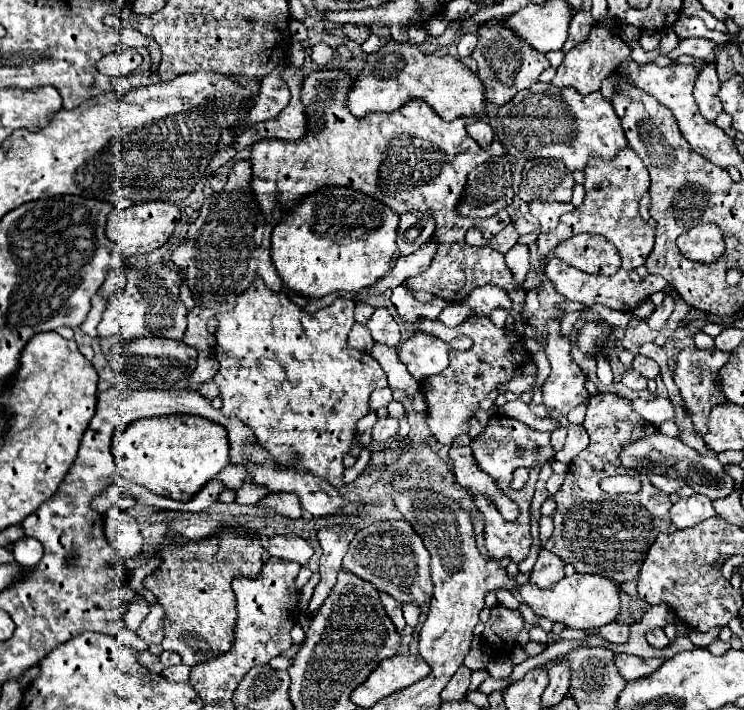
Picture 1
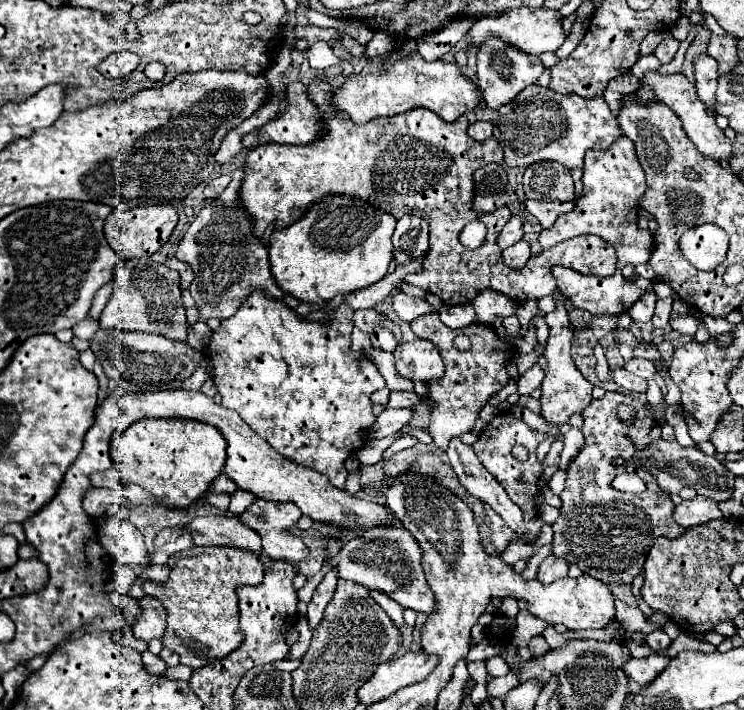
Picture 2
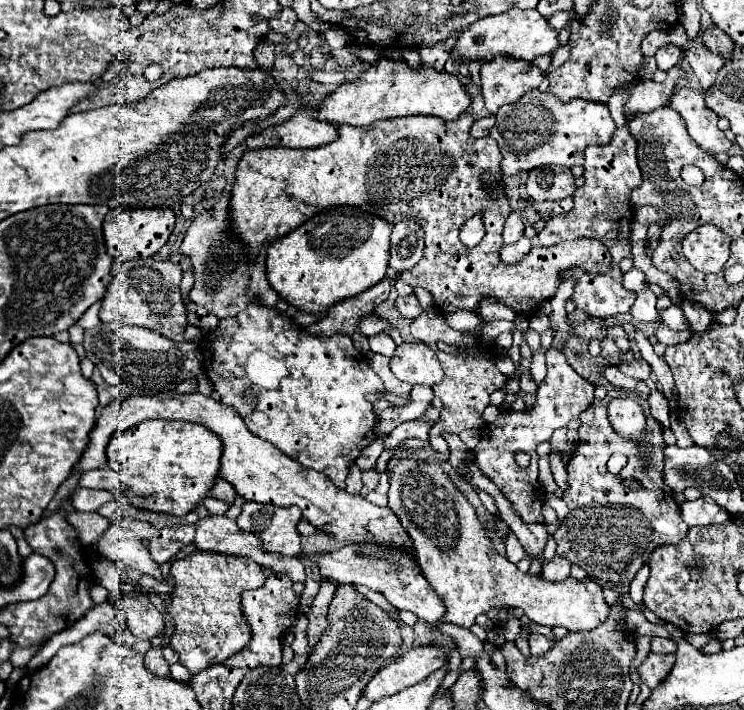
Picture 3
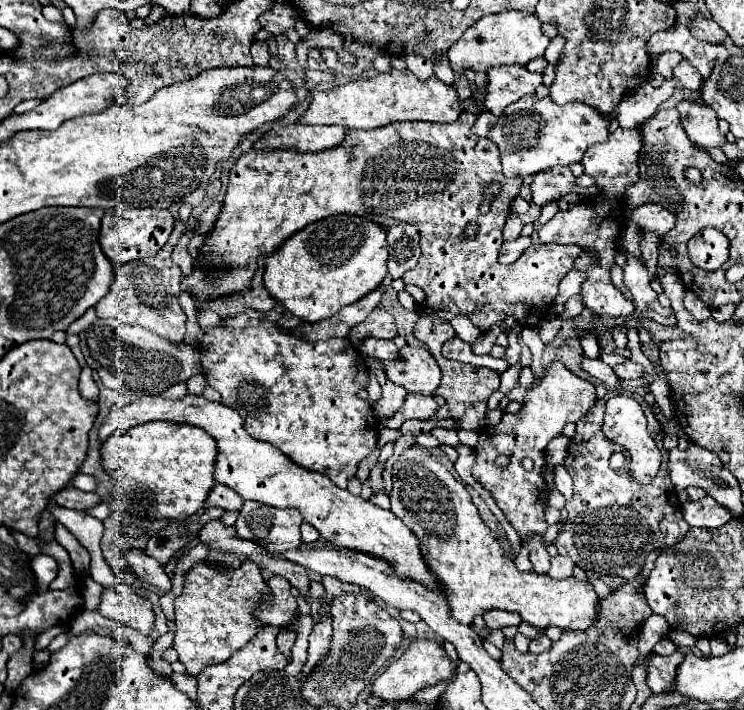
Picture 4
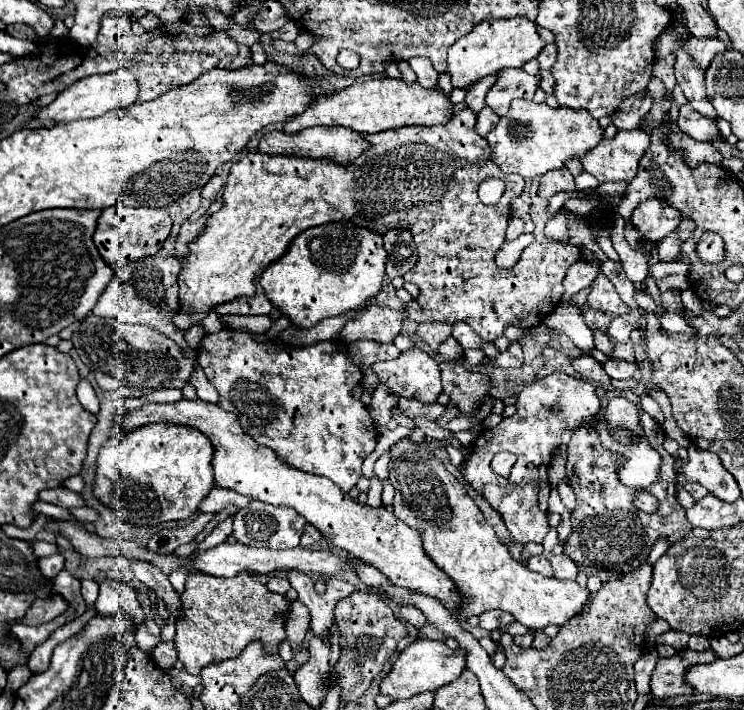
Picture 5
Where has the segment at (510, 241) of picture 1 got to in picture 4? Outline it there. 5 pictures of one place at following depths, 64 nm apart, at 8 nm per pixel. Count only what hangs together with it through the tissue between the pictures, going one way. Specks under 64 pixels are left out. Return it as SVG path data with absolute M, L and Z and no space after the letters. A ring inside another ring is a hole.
M510 214L510 218L506 220L506 226L503 229L503 239L504 240L516 240L522 232L522 220L516 216L516 214Z

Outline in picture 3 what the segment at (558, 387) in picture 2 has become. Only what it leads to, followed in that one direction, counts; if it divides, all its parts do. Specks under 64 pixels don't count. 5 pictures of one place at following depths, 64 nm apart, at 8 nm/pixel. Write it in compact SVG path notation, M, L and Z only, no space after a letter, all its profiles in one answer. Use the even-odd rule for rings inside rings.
M574 278L560 282L556 296L550 300L550 306L552 306L550 326L554 328L554 344L546 352L547 374L538 385L536 400L532 408L526 408L522 412L512 412L512 410L502 412L496 422L480 428L480 444L474 448L476 466L502 490L502 494L510 500L512 508L522 518L522 522L544 522L542 506L544 506L546 496L542 494L542 486L538 482L536 446L550 440L556 428L566 427L572 418L578 418L578 414L584 412L594 400L594 386L588 380L584 380L578 372L574 372L562 354L564 340L568 338L568 318L566 318L564 304L566 300L572 298L574 284L576 284ZM516 452L526 452L532 456L530 468L520 468L514 462Z

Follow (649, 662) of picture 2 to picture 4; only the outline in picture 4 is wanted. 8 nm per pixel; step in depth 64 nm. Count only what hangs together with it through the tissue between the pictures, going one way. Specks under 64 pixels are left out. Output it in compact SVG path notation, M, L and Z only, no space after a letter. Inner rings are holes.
M676 650L672 656L654 656L648 666L648 686L654 694L664 694L674 688L676 670L682 664L684 654Z

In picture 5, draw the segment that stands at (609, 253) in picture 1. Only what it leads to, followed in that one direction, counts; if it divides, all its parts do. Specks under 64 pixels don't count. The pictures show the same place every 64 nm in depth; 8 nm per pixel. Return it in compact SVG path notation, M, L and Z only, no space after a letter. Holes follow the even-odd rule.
M462 108L454 112L448 124L440 126L420 126L420 128L396 128L380 132L380 136L364 136L372 148L356 158L352 164L328 164L328 160L300 160L298 156L268 156L262 152L248 152L238 162L232 164L226 188L224 188L224 208L214 212L200 236L188 242L186 262L178 274L180 286L180 310L172 318L180 332L198 324L212 308L226 304L234 298L254 298L256 278L284 252L290 242L304 230L322 226L328 222L354 222L358 226L378 230L378 228L408 228L414 236L418 248L418 262L410 272L404 274L406 282L420 286L420 294L404 307L402 312L368 304L366 310L354 314L350 322L344 324L340 338L350 344L356 340L374 340L380 344L390 344L398 334L402 320L420 322L442 322L456 324L466 322L484 340L494 342L504 334L508 326L536 328L542 320L560 304L564 294L564 274L578 260L578 248L572 244L544 242L530 244L524 248L520 262L512 270L502 270L496 266L494 256L504 244L506 226L510 220L510 200L522 194L524 178L516 174L504 174L490 160L490 148L486 138L476 130L476 112ZM490 176L506 182L506 192L502 202L486 206L478 198L478 184Z

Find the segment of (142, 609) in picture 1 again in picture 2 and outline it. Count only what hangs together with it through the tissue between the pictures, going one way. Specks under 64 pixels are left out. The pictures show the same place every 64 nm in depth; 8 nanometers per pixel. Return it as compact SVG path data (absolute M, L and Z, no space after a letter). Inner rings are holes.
M113 590L110 593L110 600L122 611L124 618L128 620L128 624L132 624L132 620L136 616L140 616L140 606L138 606L136 598L130 598L128 595L119 594Z

